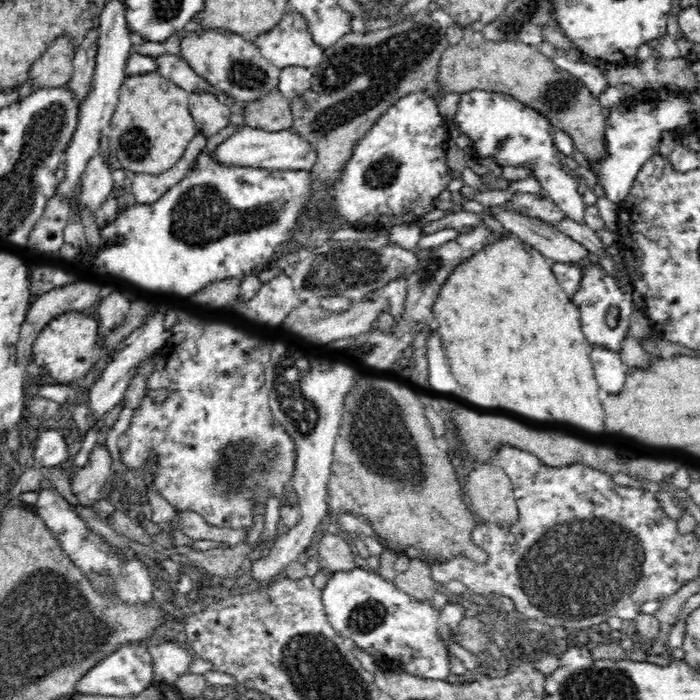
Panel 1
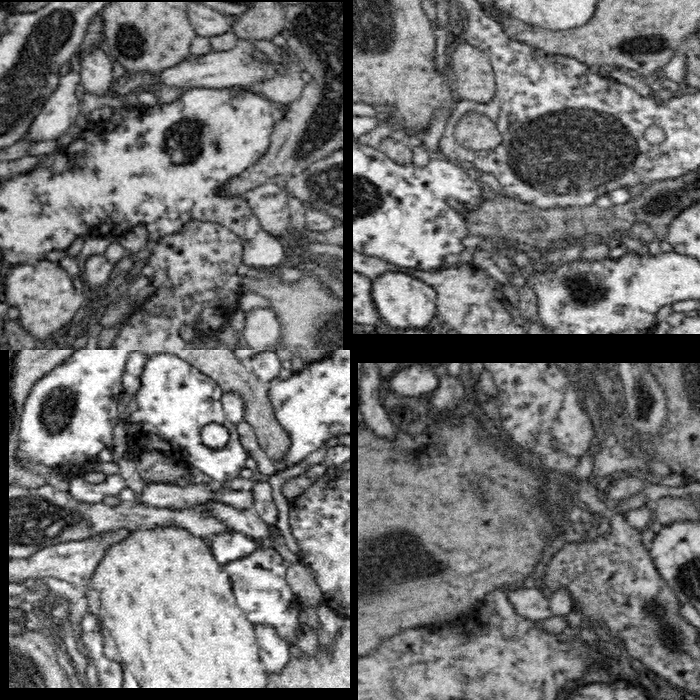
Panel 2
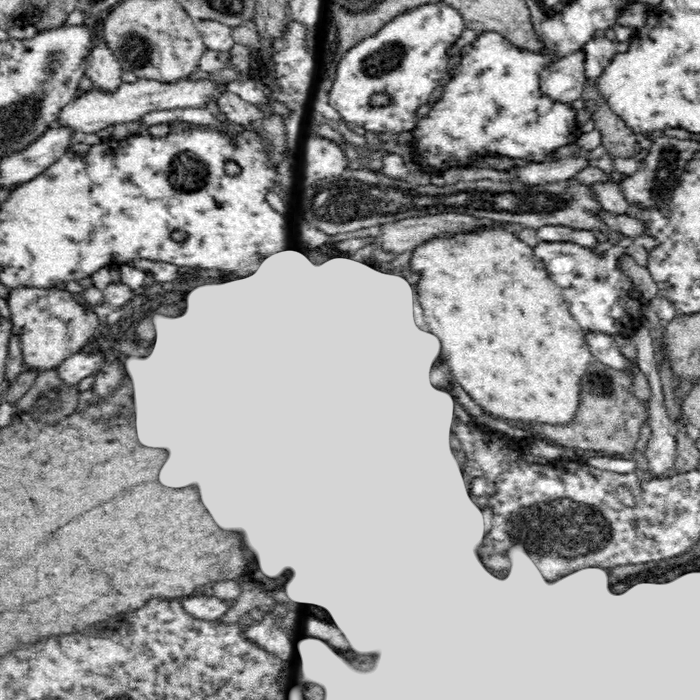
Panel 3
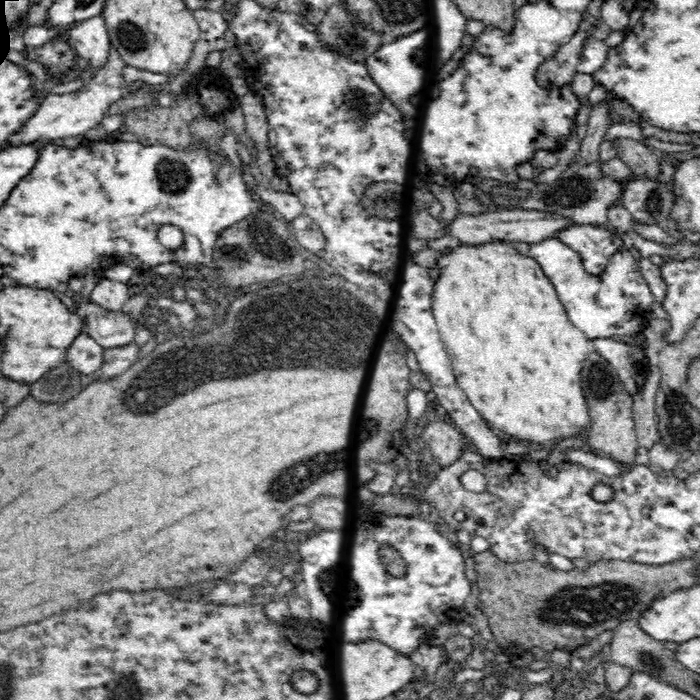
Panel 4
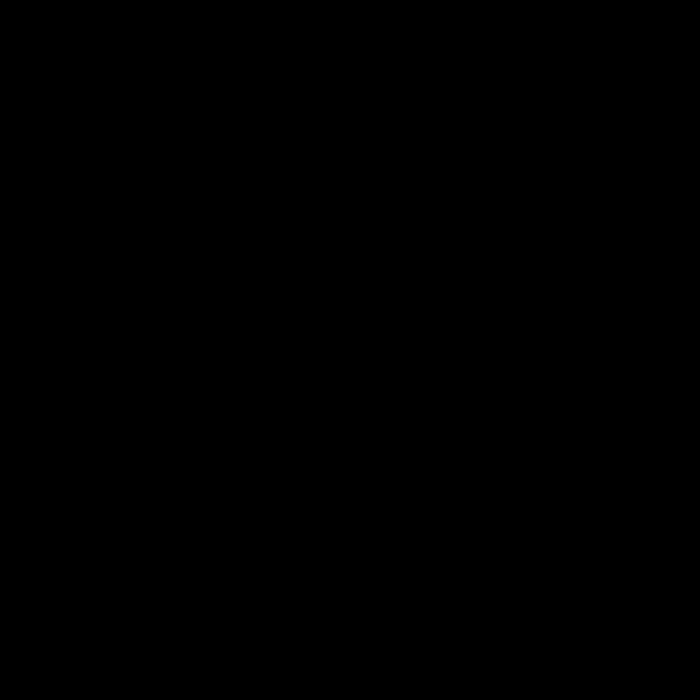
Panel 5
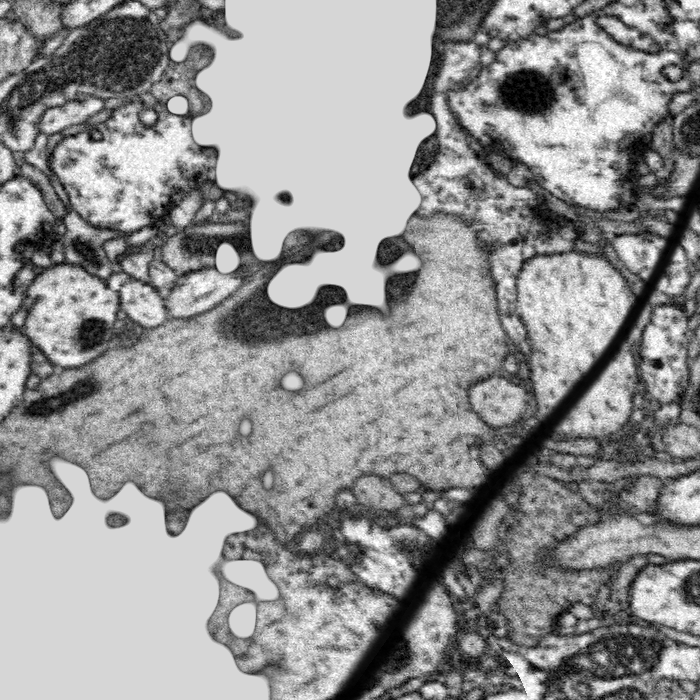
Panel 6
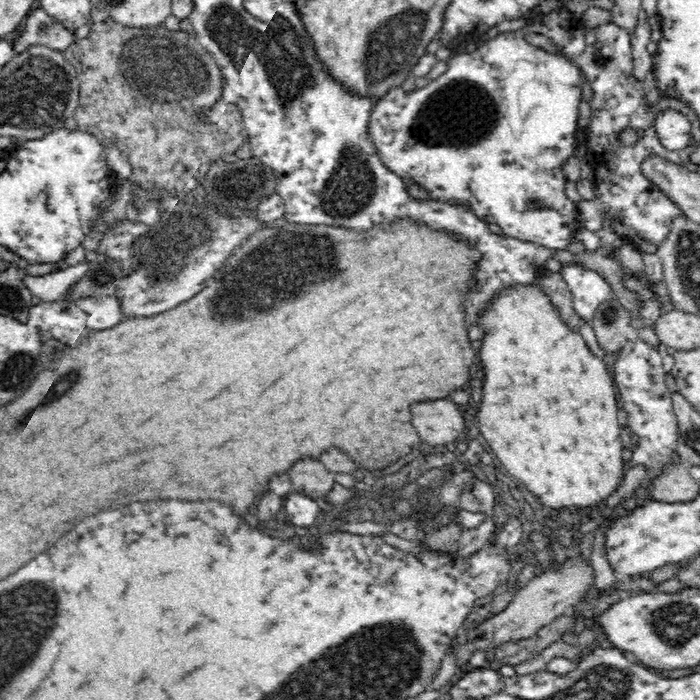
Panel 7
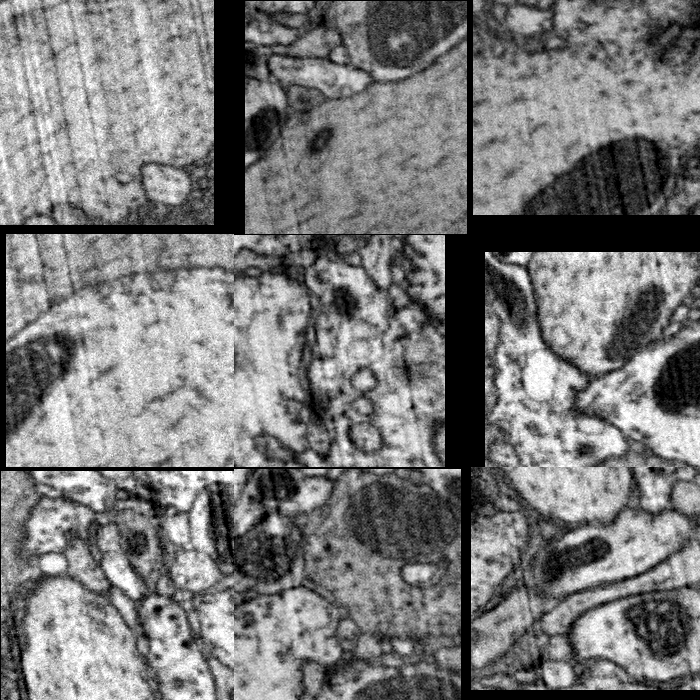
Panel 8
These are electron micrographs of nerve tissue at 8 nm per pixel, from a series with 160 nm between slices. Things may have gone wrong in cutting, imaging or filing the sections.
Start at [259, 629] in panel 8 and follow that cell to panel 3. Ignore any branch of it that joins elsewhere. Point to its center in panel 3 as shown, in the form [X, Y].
[98, 212]

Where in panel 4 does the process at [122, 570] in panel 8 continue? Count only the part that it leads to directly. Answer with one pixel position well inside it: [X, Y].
[617, 302]

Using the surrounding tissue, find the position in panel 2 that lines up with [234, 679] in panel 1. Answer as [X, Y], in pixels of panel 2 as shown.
[574, 629]

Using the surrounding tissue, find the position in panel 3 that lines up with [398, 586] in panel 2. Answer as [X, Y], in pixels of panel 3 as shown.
[47, 595]

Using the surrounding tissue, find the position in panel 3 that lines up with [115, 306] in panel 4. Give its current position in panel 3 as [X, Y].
[122, 306]

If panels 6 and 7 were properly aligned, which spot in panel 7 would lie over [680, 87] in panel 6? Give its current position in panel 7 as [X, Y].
[601, 96]

